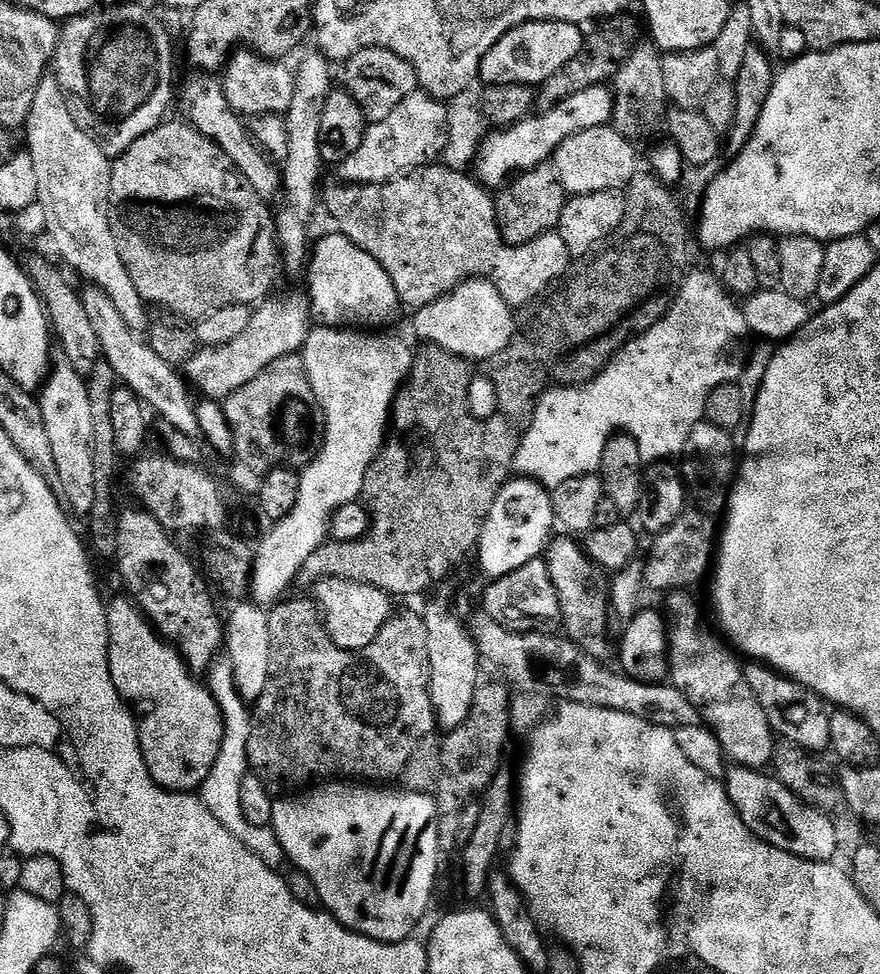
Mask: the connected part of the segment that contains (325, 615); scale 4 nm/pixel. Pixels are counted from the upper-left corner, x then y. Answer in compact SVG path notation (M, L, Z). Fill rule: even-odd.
M342 578L319 580L314 585L314 603L320 610L324 629L328 637L342 650L357 652L360 648L370 646L374 638L378 638L378 630L394 615L393 597L374 586L366 586L362 582L350 582Z

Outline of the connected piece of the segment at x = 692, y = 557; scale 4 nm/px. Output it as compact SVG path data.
M686 510L674 526L666 526L666 530L655 533L653 540L656 541L648 552L648 560L643 561L644 586L649 593L692 590L704 575L704 579L709 575L718 552L718 524L715 522L711 515L701 510Z

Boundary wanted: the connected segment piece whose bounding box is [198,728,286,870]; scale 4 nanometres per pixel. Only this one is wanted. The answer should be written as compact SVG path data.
M222 728L222 742L218 750L218 758L206 778L206 782L200 785L198 795L204 801L206 810L242 842L267 868L277 870L283 869L286 864L286 857L282 850L282 842L278 842L276 831L270 826L250 826L246 822L246 816L242 814L242 782L245 776L249 775L248 767L248 743L250 742L250 728Z

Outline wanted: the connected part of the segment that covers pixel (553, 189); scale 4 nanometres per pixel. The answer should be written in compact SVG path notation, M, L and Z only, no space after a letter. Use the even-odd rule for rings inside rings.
M551 163L539 164L528 172L521 172L511 182L495 193L496 221L500 236L507 244L525 244L560 227L562 210L569 202L555 167Z

